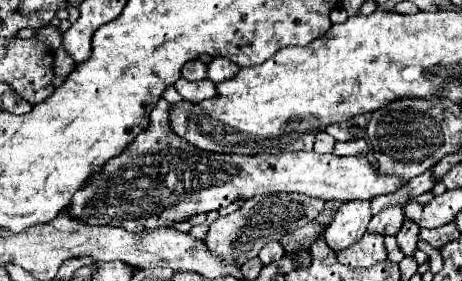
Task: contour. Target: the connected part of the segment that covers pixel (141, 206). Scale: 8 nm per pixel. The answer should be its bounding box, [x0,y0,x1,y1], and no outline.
[67,99,403,233]

